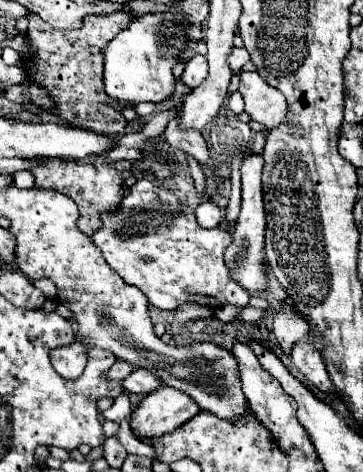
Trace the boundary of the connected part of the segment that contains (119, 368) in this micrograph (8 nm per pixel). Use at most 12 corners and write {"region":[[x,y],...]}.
{"region":[[125,361],[113,363],[107,379],[125,379],[133,373],[133,365]]}

